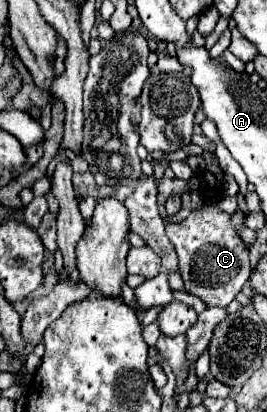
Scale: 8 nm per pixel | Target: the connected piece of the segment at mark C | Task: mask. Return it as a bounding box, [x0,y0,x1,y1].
[167,172,251,308]

